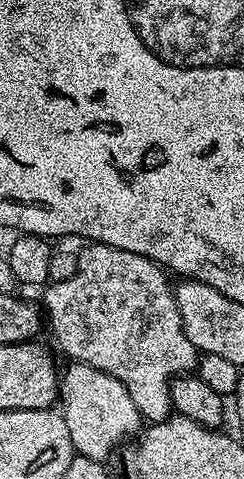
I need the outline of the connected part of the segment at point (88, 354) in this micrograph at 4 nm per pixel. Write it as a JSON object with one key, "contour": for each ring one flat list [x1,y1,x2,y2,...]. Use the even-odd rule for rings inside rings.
{"contour":[[94,243,86,248,79,253,77,275,73,275,73,279,51,281,42,290,41,305,46,316,47,313,51,316,51,333,71,361,80,361,113,375,113,379,121,379,121,383,125,383,125,391,129,391,129,399,137,403,137,411,144,422,164,421,173,413,172,381,190,374,198,366,201,356,185,335,172,282,167,282,168,274,154,261,133,251]]}

